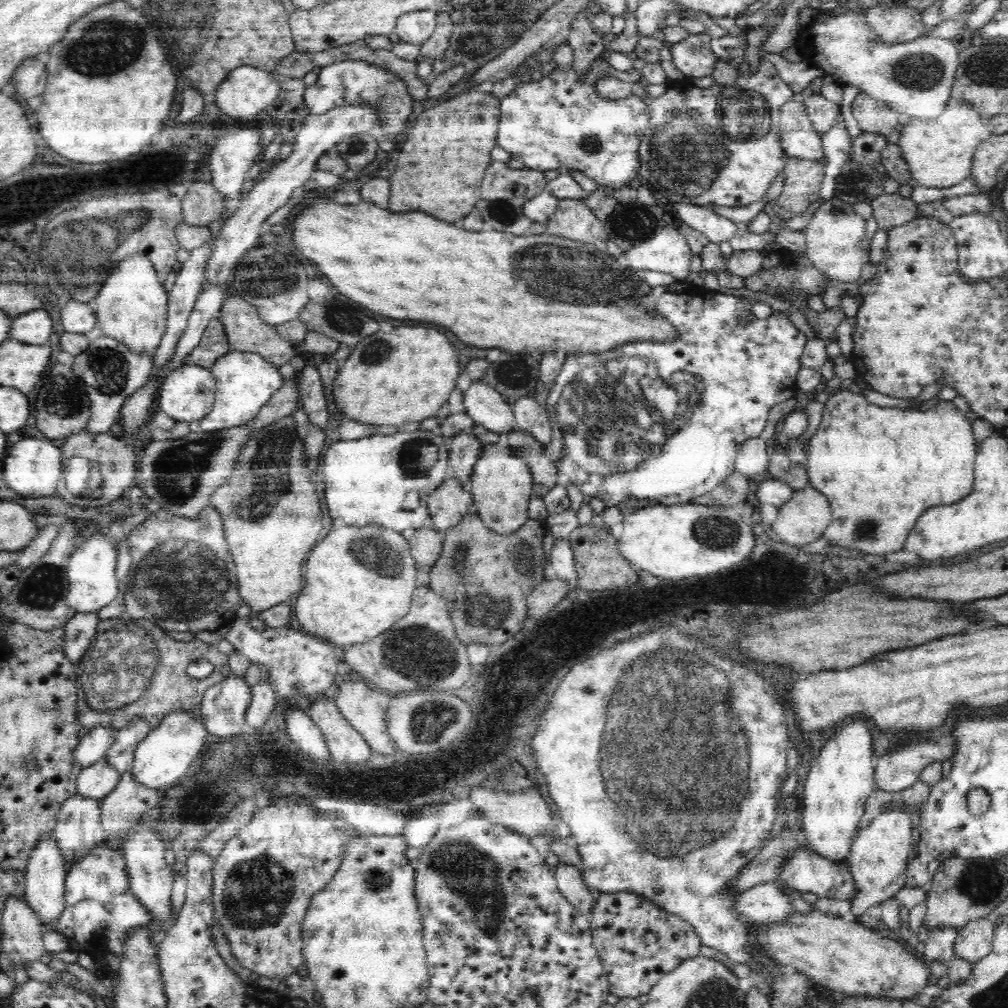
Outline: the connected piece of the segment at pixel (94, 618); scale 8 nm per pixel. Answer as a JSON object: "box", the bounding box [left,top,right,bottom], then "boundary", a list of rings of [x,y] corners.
{"box":[63,611,99,665],"boundary":[[[99,611],[75,613],[65,626],[63,651],[72,663],[78,665],[88,652],[95,639],[99,620]]]}

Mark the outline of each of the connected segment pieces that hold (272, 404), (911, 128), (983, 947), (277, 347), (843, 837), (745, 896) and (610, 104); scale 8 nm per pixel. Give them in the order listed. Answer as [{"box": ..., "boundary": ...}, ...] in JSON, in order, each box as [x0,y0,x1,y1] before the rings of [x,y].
[{"box":[136,379,299,518],"boundary":[[[297,379],[286,380],[268,404],[247,423],[214,432],[190,432],[188,436],[178,439],[152,441],[144,450],[140,469],[137,470],[136,486],[164,511],[178,517],[197,518],[204,508],[211,507],[211,497],[216,490],[232,477],[237,459],[253,435],[261,432],[264,426],[292,415],[299,407]]]},{"box":[898,97,992,188],"boundary":[[[952,97],[949,102],[944,112],[938,116],[938,120],[926,122],[911,118],[907,125],[899,128],[898,145],[912,173],[914,186],[948,188],[968,179],[972,174],[972,160],[976,148],[992,135],[987,118],[976,112],[975,108],[964,104],[964,100]]]},{"box":[955,917,997,965],"boundary":[[[991,917],[976,918],[959,929],[955,957],[974,965],[993,952],[993,937],[997,926]]]},{"box":[220,293,295,367],"boundary":[[[229,293],[220,308],[220,321],[229,342],[229,348],[238,352],[255,352],[262,355],[274,366],[280,367],[288,364],[294,356],[295,346],[284,340],[271,324],[266,324],[260,318],[255,306],[248,304],[243,298]]]},{"box":[801,722,878,862],"boundary":[[[854,722],[832,736],[814,758],[812,768],[806,770],[801,828],[809,848],[822,857],[844,862],[848,856],[865,811],[865,802],[878,789],[874,778],[876,760],[868,728],[862,722]]]},{"box":[736,879,795,923],"boundary":[[[777,879],[756,882],[752,888],[744,890],[736,900],[736,910],[741,920],[752,923],[784,923],[795,914],[792,897],[784,891],[784,885]]]},{"box":[496,53,650,189],"boundary":[[[603,53],[580,78],[577,78],[577,72],[571,66],[559,65],[549,77],[543,77],[539,81],[524,78],[509,96],[499,100],[501,114],[496,144],[508,151],[514,160],[522,161],[528,169],[546,171],[562,167],[574,168],[596,180],[599,187],[612,186],[620,189],[628,186],[640,168],[638,149],[650,120],[650,107],[636,96],[612,101],[601,98],[596,91],[596,82],[602,74],[633,83],[639,80],[641,71],[634,68],[628,71],[614,69],[608,61],[608,53]]]}]

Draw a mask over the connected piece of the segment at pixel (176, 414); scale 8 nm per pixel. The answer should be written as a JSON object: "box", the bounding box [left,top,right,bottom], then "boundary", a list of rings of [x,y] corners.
{"box":[156,364,216,423],"boundary":[[[182,364],[161,380],[156,399],[159,408],[174,420],[194,423],[196,420],[204,418],[212,410],[215,394],[216,381],[211,369],[198,364]]]}

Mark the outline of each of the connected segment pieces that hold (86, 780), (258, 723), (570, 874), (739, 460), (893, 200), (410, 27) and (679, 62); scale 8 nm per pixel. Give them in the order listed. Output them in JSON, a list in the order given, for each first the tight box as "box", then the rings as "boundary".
[{"box":[76,759,120,800],"boundary":[[[102,759],[81,769],[76,781],[76,792],[82,798],[101,800],[118,786],[120,776],[115,768]]]},{"box":[245,680,277,731],"boundary":[[[264,680],[251,687],[251,693],[252,700],[245,712],[245,725],[250,731],[253,730],[252,728],[259,730],[269,721],[268,716],[274,710],[277,702],[269,680]]]},{"box":[553,861,600,914],"boundary":[[[562,861],[553,870],[558,890],[572,903],[581,914],[591,912],[592,905],[600,896],[600,891],[586,885],[578,868]]]},{"box":[735,437,770,478],"boundary":[[[760,437],[750,438],[740,446],[740,452],[736,458],[735,471],[752,478],[767,470],[769,464],[770,443]]]},{"box":[871,193,920,230],"boundary":[[[882,193],[871,200],[873,217],[882,230],[906,224],[916,219],[920,213],[917,204],[911,198],[902,197],[898,193]]]},{"box":[393,7,439,45],"boundary":[[[429,7],[400,15],[393,33],[401,42],[421,45],[436,30],[438,9],[439,7]]]},{"box":[669,41,718,78],"boundary":[[[685,41],[669,47],[674,64],[686,77],[700,78],[708,76],[718,59],[708,48],[704,48],[704,46],[694,48],[694,46]]]}]

